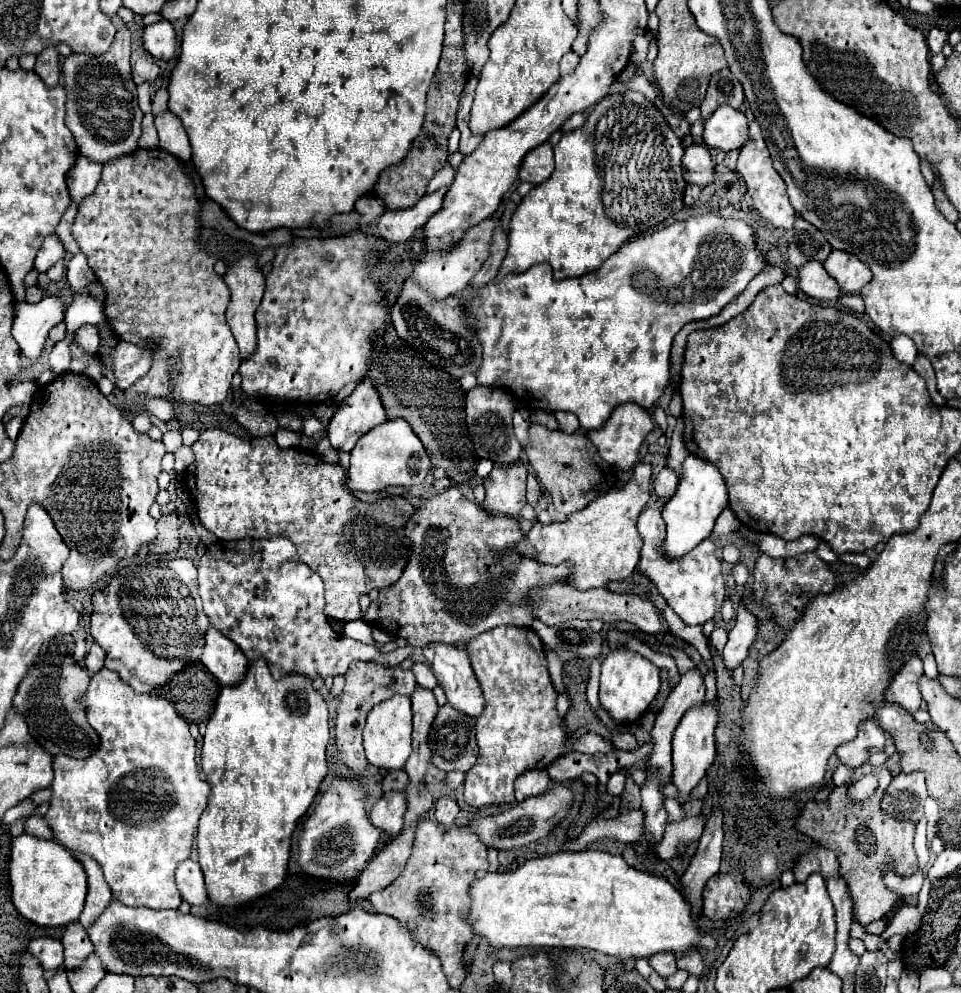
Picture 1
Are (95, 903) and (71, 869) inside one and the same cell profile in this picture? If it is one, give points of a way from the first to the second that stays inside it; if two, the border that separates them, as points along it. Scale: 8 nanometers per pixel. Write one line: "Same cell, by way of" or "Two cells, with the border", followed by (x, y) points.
Two cells, with the border (71, 851), (71, 854), (83, 865), (88, 884), (85, 907), (79, 921)

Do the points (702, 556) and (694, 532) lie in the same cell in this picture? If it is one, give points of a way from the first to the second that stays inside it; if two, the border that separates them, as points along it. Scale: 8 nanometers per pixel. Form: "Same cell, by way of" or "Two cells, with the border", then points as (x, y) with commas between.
Two cells, with the border (675, 560), (683, 559), (691, 550), (694, 550), (700, 543), (703, 543), (703, 540), (706, 540), (712, 534), (718, 518)

